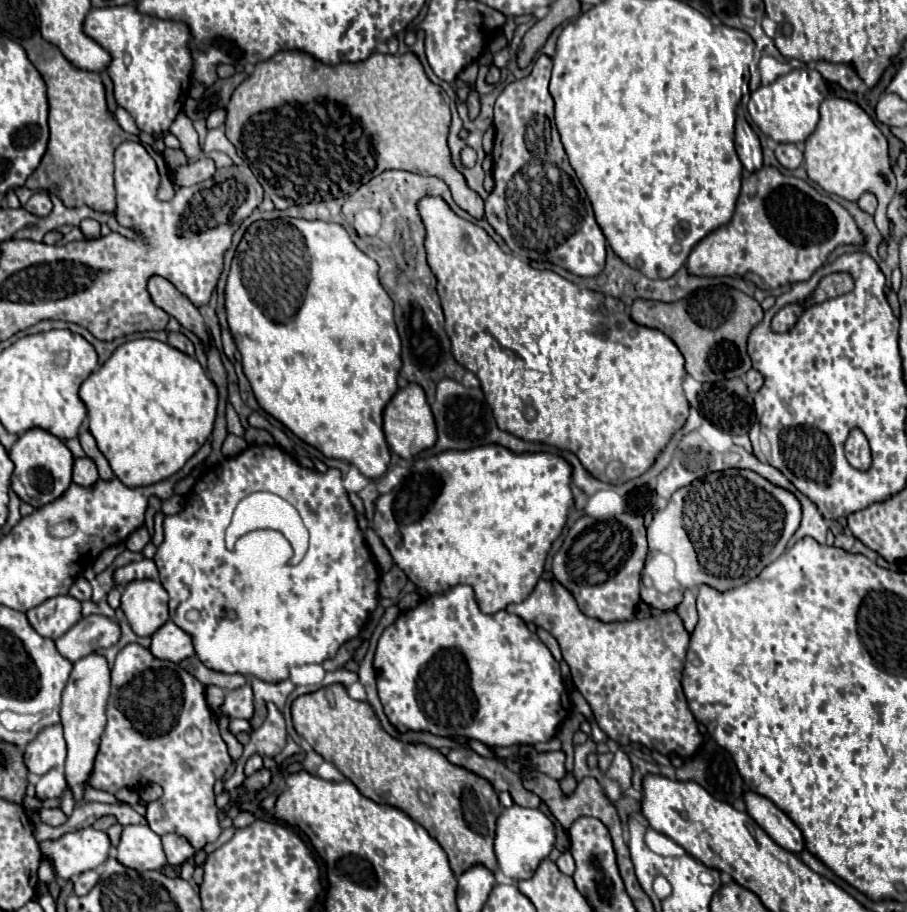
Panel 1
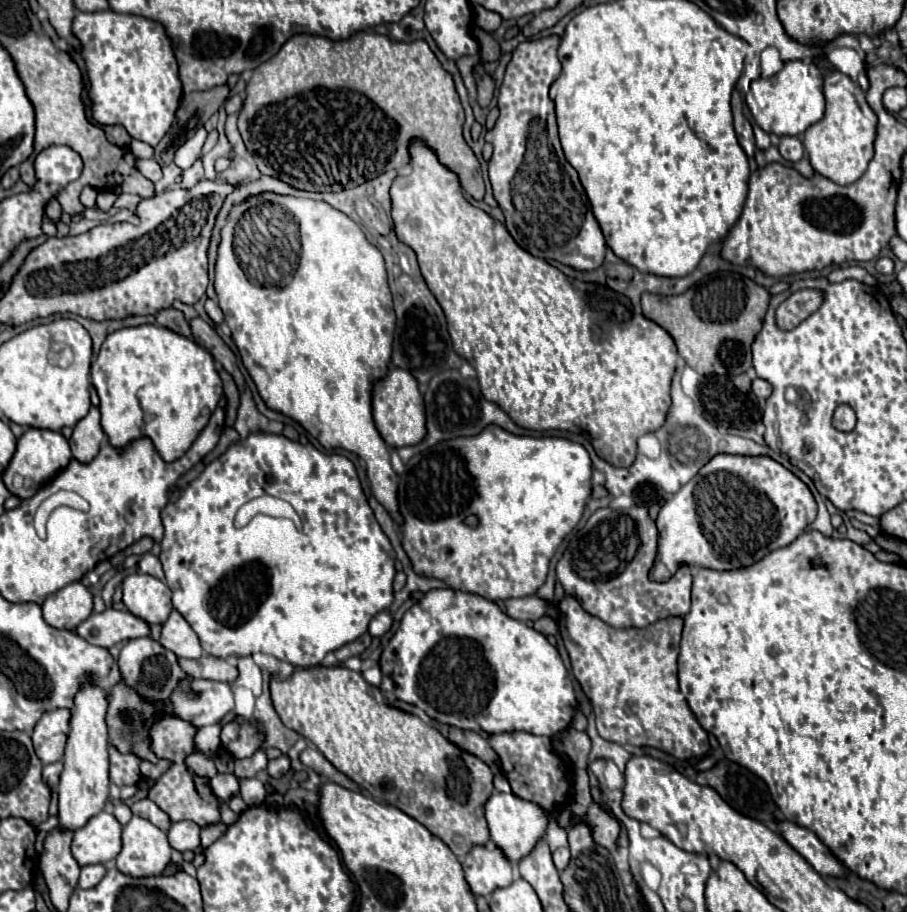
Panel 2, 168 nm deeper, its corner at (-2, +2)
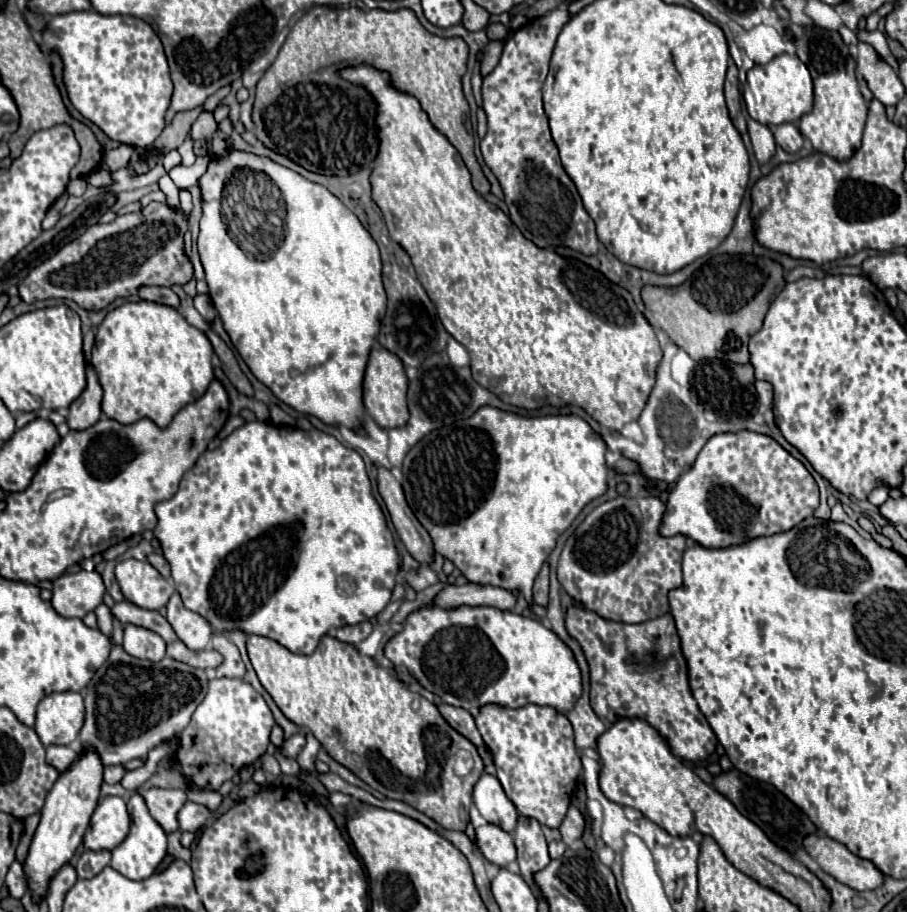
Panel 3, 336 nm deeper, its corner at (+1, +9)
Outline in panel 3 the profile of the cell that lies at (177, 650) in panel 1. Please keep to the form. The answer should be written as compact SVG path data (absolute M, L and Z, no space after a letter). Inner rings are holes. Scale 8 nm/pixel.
M173 593L171 599L169 599L169 603L167 603L167 621L175 629L177 637L189 649L201 651L201 649L207 647L207 643L211 639L211 633L213 633L211 625L199 613L187 611L183 607L183 601L181 601L179 593Z

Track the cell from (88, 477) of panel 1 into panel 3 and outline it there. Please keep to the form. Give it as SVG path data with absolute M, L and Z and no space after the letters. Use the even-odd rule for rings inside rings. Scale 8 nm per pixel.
M85 365L87 371L87 387L85 391L69 405L69 417L67 423L71 429L87 429L91 425L95 425L103 411L101 411L101 397L103 397L103 389L97 381L97 373L93 369L93 365Z

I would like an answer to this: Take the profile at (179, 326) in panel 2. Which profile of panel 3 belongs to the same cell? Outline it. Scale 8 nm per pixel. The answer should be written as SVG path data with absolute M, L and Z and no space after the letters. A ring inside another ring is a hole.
M139 287L137 295L145 301L155 301L155 303L179 307L179 297L169 287Z

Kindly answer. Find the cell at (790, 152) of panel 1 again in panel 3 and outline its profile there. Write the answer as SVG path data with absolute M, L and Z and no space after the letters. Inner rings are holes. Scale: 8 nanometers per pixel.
M781 123L775 131L775 141L781 145L787 153L797 153L803 147L803 135L793 123Z

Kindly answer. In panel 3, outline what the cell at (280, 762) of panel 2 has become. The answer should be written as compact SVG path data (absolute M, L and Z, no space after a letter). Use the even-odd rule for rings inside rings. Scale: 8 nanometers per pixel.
M297 733L297 735L293 735L291 739L285 739L285 743L283 743L283 753L289 755L289 757L297 757L297 753L301 751L303 745L305 745L305 735L303 735L303 733Z

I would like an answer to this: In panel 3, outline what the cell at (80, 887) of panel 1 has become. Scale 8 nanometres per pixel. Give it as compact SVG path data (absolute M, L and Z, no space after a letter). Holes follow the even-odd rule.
M85 851L77 863L77 875L81 879L95 877L111 861L111 851Z

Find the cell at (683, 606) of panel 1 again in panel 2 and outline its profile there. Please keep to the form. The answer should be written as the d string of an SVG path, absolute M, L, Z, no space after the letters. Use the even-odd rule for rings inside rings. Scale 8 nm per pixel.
M632 506L626 508L624 512L600 508L588 518L584 528L570 540L566 552L556 564L556 578L564 586L564 592L578 598L578 602L588 614L600 618L602 622L614 628L630 628L630 626L646 628L648 624L654 624L668 616L686 616L692 606L692 598L690 598L692 574L688 566L680 566L678 572L668 582L660 584L648 580L648 570L652 568L656 558L656 540L658 540L658 530L654 520L648 516L648 508Z

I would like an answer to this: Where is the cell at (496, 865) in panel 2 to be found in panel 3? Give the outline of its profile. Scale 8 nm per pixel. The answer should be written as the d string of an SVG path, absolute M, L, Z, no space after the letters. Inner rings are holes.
M493 823L477 827L477 847L485 857L485 861L497 867L507 867L517 857L513 835Z

